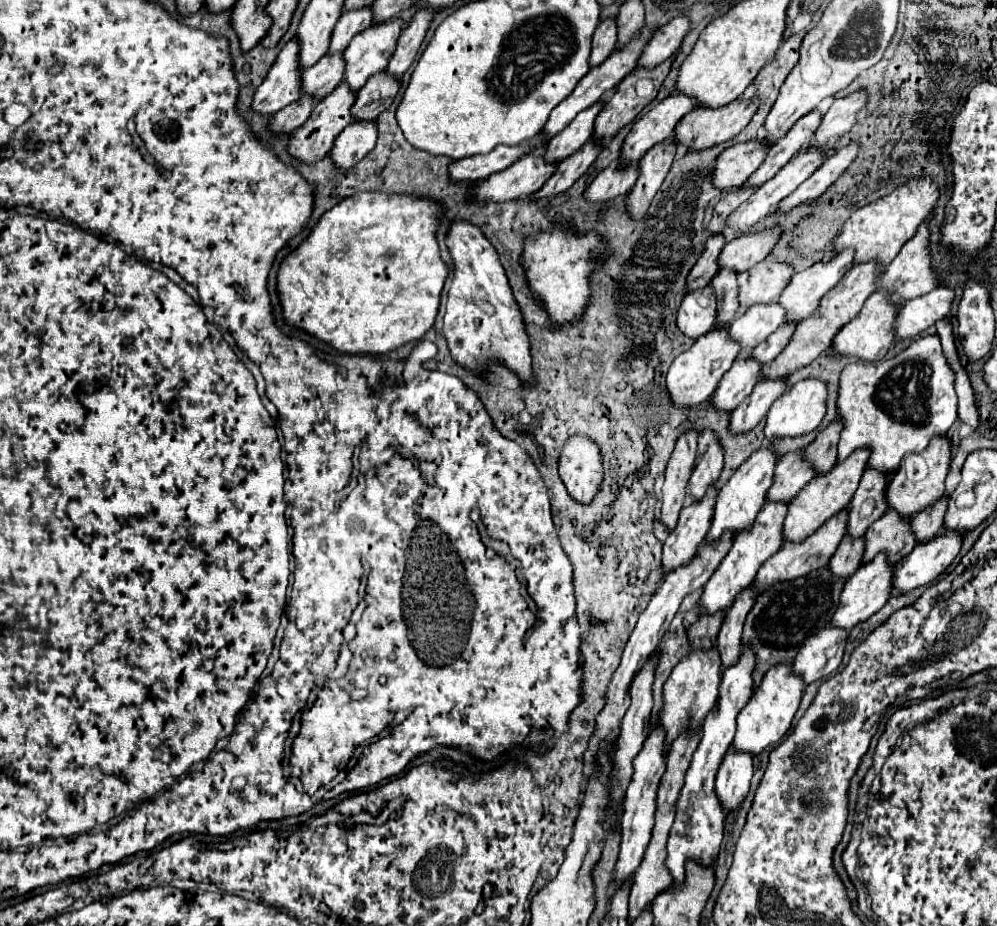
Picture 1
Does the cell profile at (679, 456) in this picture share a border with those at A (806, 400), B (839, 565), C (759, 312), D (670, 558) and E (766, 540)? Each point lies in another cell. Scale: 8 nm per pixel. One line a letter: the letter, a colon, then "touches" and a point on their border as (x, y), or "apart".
A: apart
B: apart
C: apart
D: touches (676, 521)
E: apart

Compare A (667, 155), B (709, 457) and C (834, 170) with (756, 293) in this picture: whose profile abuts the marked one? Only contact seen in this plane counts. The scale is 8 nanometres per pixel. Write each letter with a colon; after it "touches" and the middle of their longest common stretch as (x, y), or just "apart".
A: apart
B: apart
C: apart

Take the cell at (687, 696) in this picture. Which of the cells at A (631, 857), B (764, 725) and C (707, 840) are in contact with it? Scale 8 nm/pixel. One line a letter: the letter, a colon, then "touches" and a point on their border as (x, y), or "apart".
A: touches (665, 733)
B: apart
C: touches (715, 703)

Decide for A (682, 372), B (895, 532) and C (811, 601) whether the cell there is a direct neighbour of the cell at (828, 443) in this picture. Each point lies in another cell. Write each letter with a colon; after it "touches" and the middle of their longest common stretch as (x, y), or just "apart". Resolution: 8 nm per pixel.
A: apart
B: apart
C: apart

